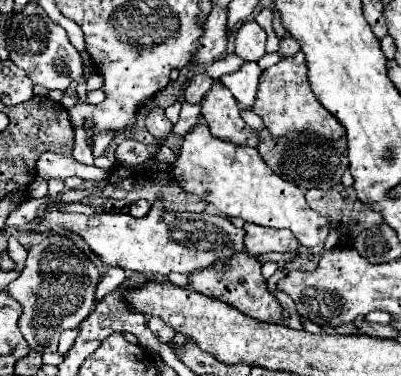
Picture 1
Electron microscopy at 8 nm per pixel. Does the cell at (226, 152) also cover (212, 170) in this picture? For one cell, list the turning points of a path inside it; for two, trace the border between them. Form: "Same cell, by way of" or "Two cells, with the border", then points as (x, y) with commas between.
Same cell, by way of (209, 157)

